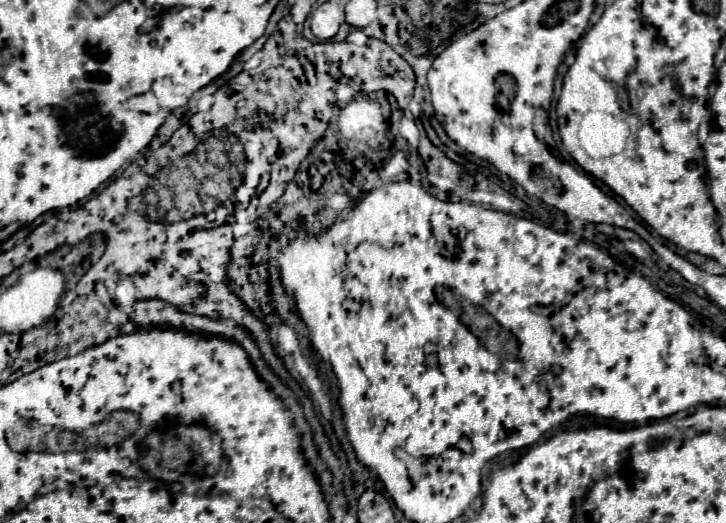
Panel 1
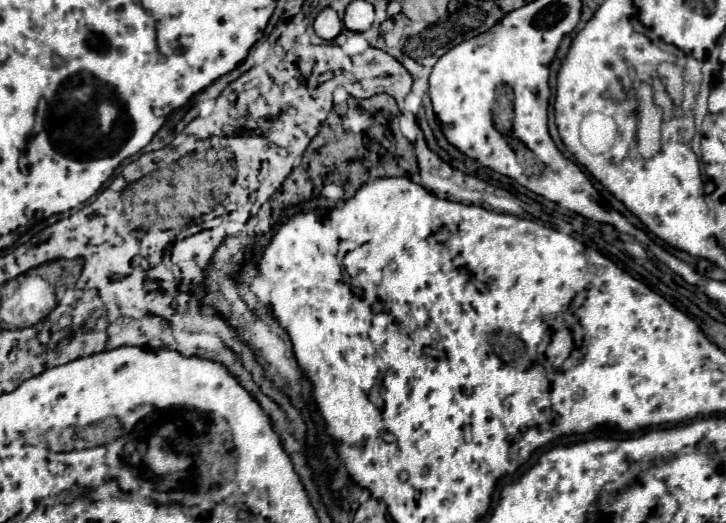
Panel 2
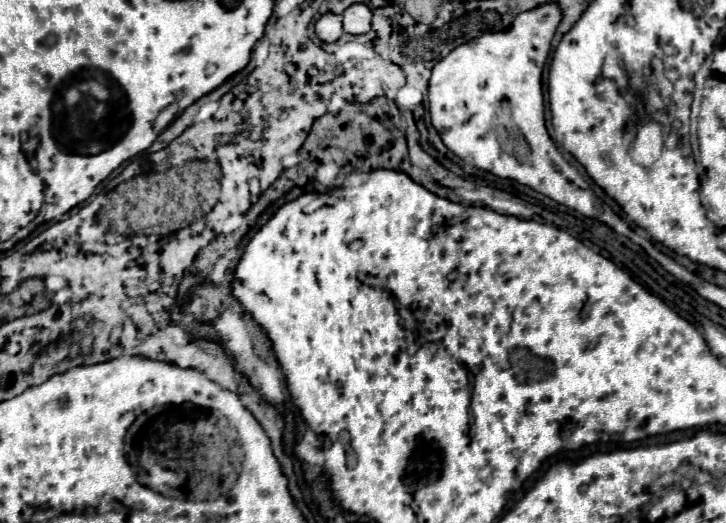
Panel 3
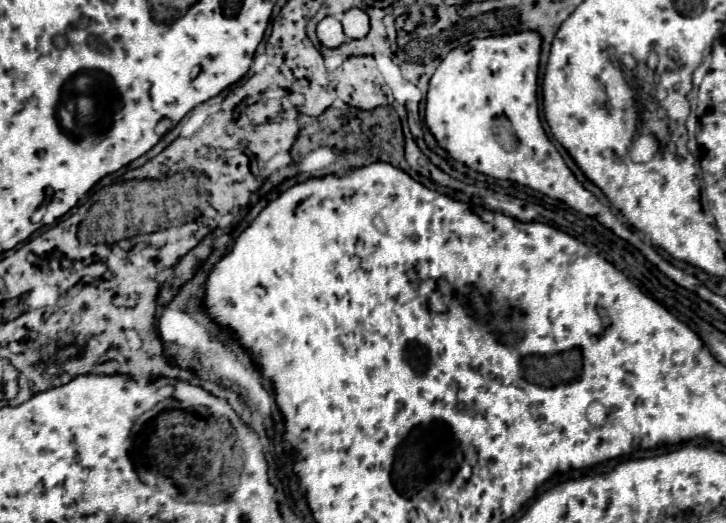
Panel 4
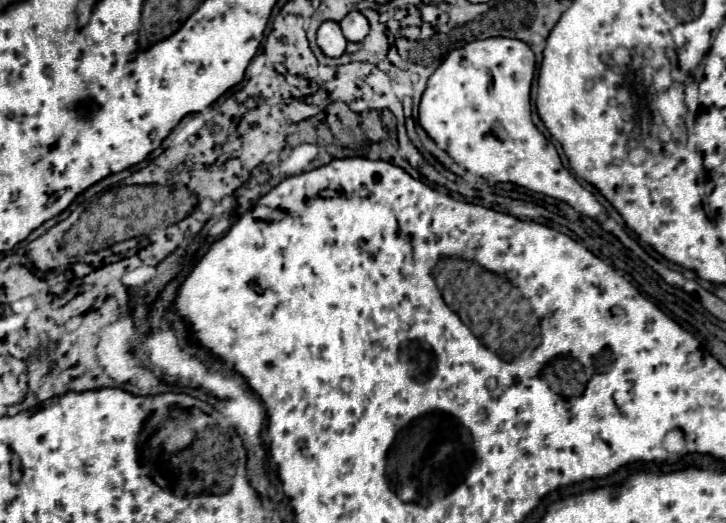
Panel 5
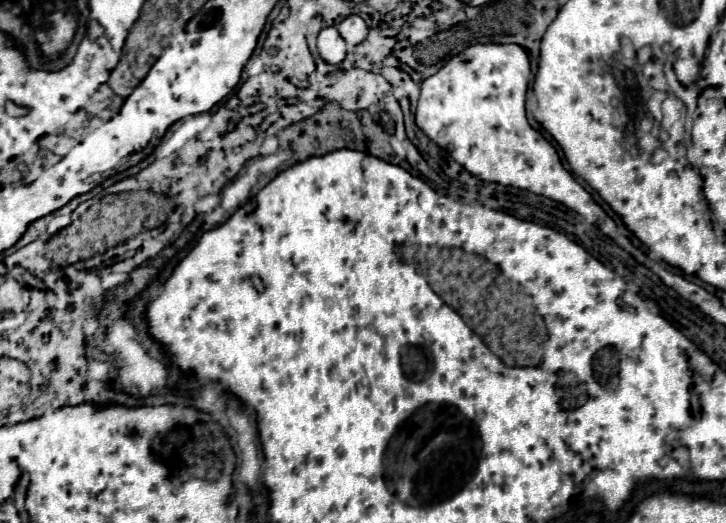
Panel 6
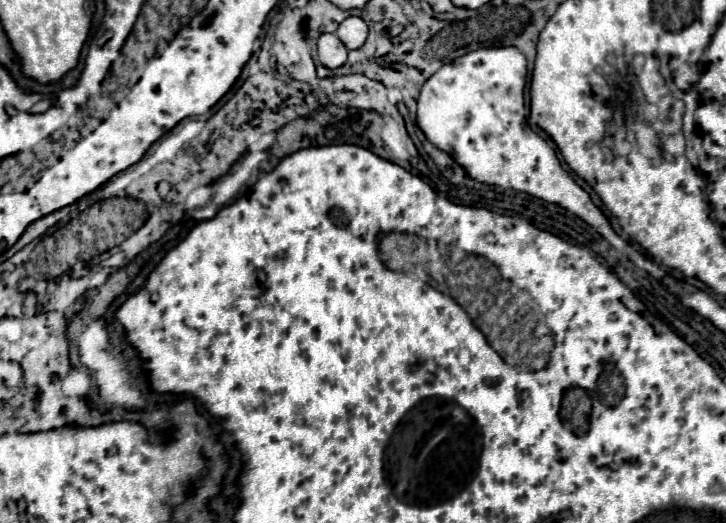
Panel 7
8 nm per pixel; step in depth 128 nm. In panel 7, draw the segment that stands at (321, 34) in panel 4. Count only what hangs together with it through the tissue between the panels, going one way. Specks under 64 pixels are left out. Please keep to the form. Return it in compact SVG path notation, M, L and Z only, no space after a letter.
M324 34L318 40L318 60L326 66L326 68L340 68L346 62L348 50L346 46L338 40L336 34Z

